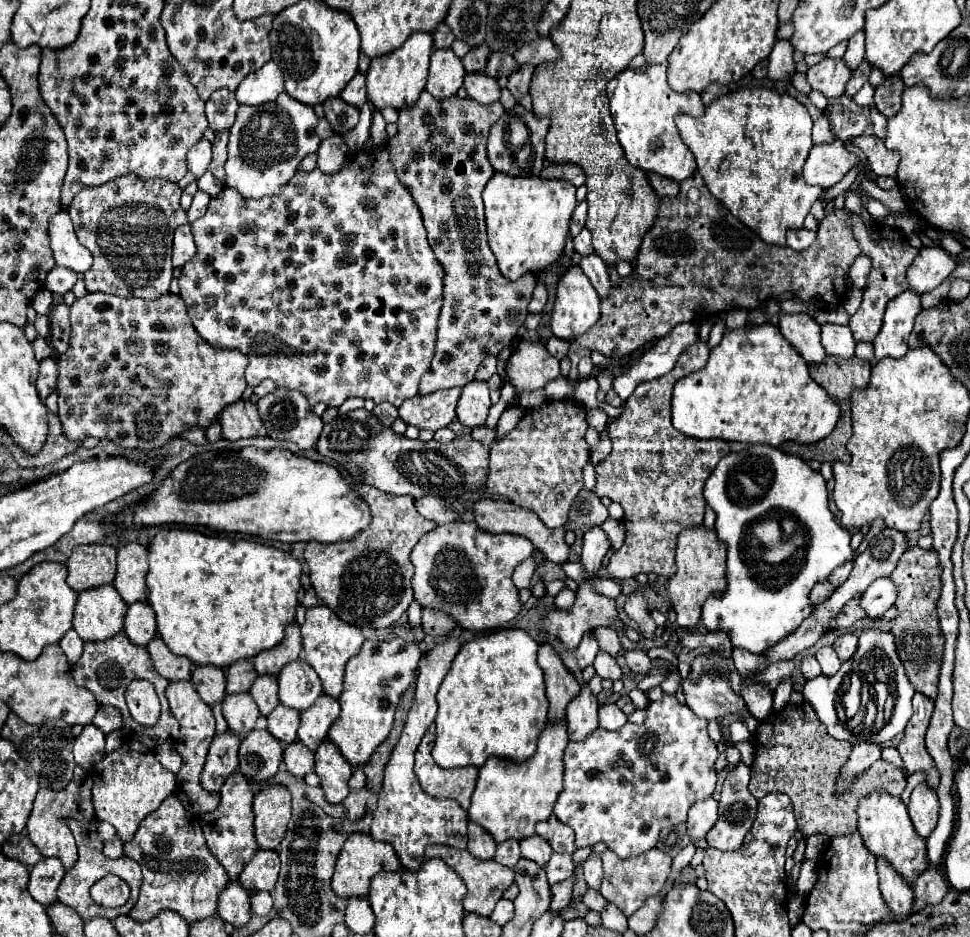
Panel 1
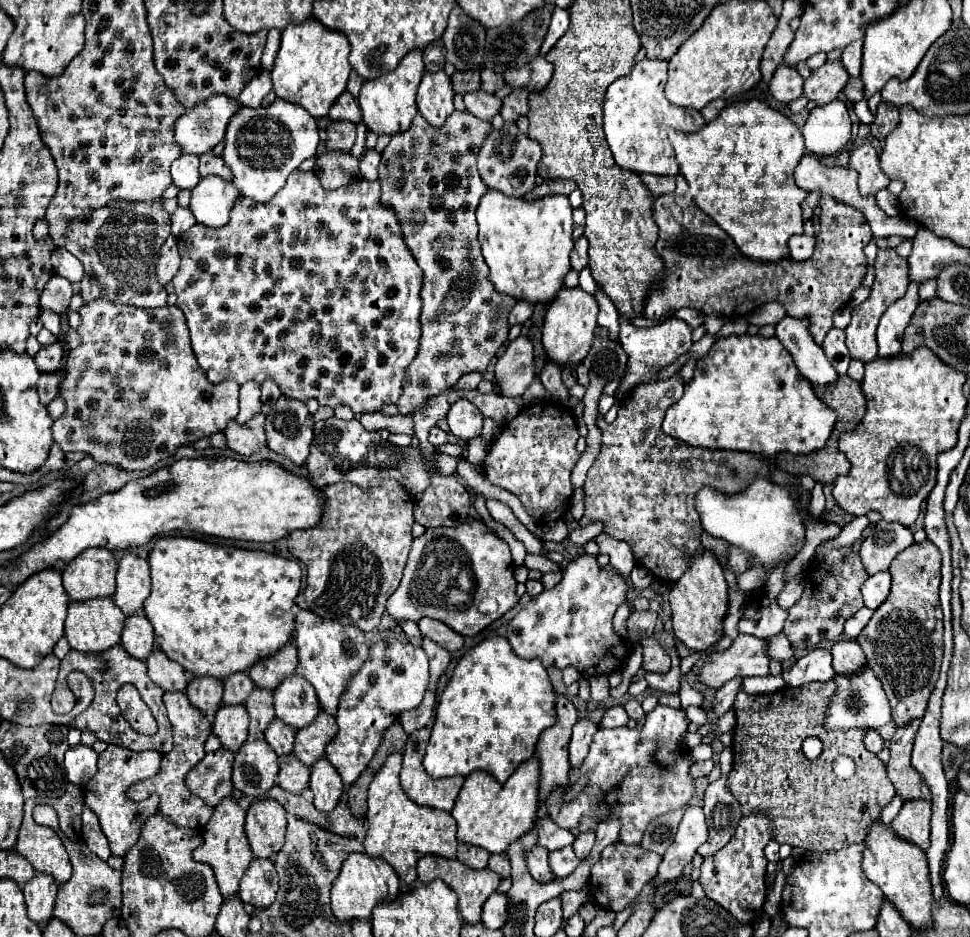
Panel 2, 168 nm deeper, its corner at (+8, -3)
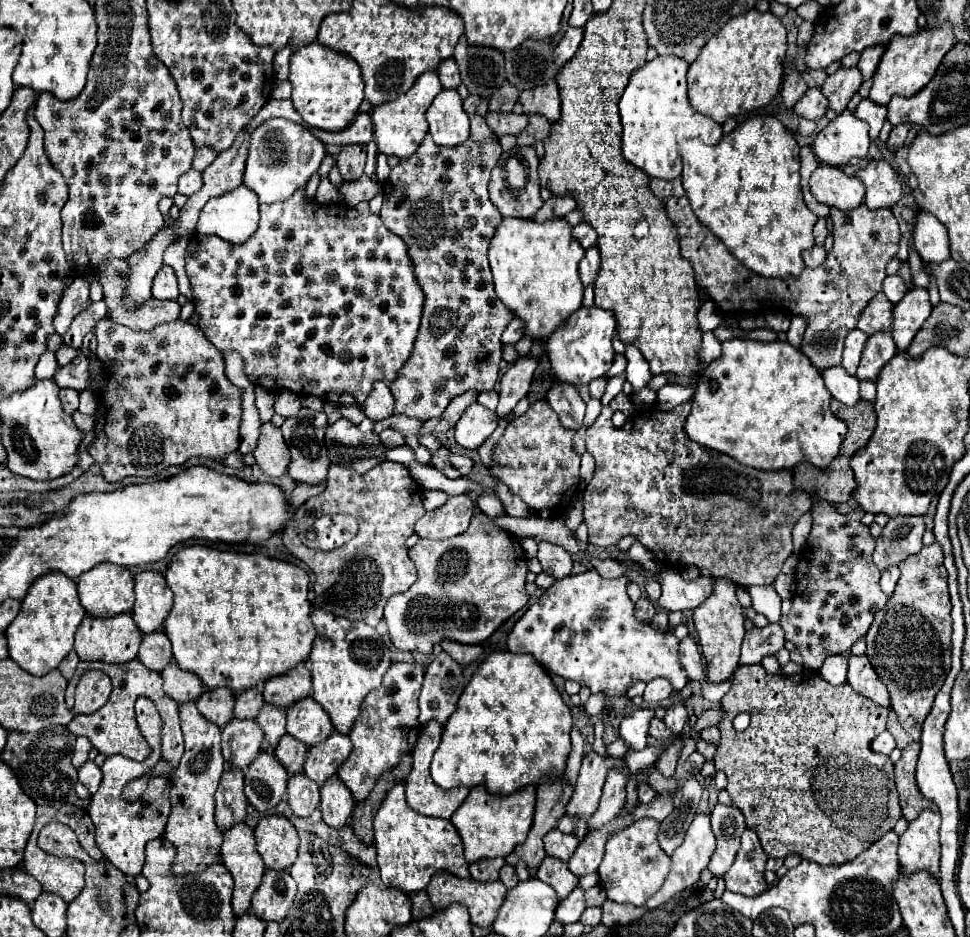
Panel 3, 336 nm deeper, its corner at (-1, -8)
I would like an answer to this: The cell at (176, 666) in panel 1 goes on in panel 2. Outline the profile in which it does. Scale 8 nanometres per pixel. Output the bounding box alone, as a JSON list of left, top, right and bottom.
[146,650,190,692]

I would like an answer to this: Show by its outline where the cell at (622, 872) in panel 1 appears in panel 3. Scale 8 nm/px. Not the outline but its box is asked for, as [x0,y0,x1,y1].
[599,819,671,905]

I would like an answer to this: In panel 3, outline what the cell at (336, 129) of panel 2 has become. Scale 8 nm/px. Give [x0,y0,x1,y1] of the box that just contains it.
[337,145,365,181]

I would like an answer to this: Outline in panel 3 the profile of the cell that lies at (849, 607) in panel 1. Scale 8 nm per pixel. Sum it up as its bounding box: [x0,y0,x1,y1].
[781,501,889,669]

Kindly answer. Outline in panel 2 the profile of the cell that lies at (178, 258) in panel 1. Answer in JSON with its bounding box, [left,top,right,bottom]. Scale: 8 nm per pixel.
[158,236,180,286]

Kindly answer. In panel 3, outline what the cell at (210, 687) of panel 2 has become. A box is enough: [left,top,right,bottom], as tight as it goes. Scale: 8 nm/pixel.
[197,687,235,727]

